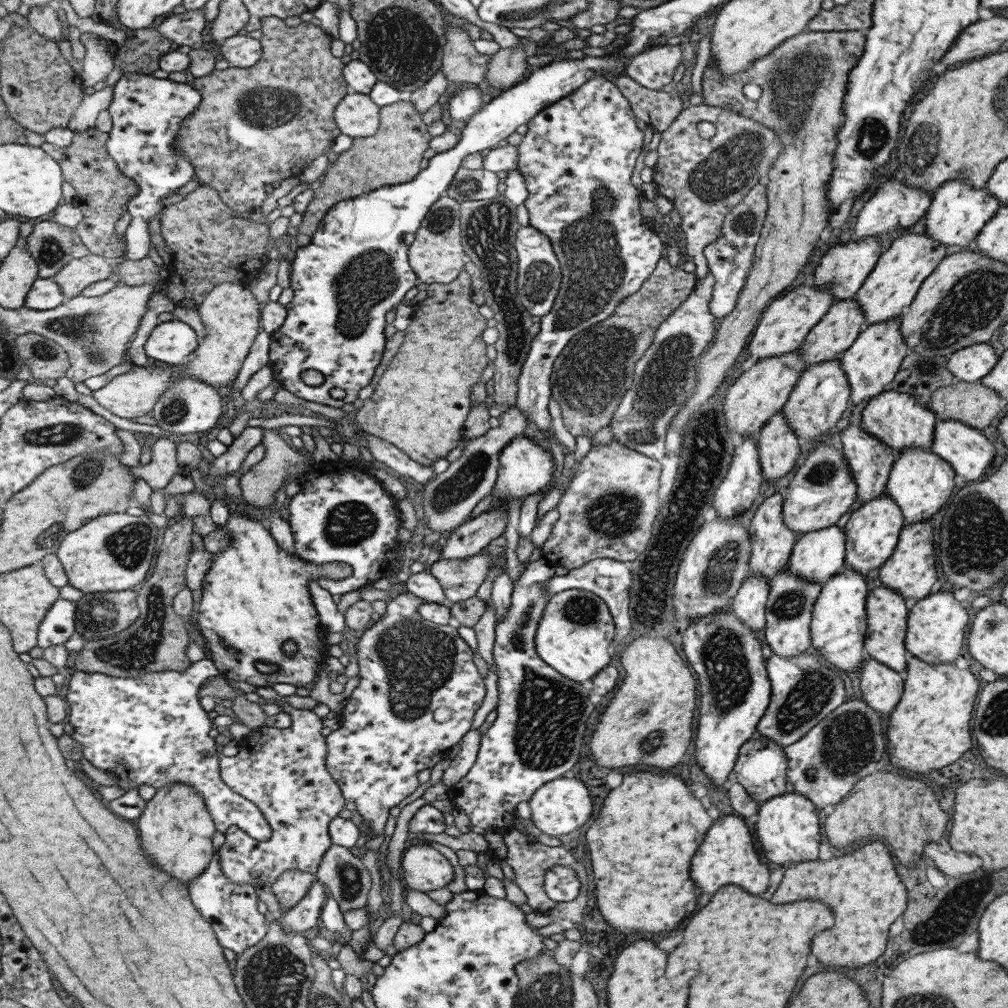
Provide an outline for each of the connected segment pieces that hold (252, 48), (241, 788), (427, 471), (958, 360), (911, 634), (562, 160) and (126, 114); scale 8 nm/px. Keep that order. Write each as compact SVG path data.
M248 35L230 36L217 46L218 52L229 62L229 67L249 68L262 55L260 41Z
M258 686L255 693L258 697L281 706L281 711L289 715L290 724L287 728L262 725L252 729L250 735L238 743L235 756L218 759L219 775L223 784L235 792L235 795L243 797L257 807L269 825L270 835L267 840L260 841L240 832L236 827L228 827L227 831L223 833L223 844L214 852L218 854L219 868L223 876L228 878L231 883L270 886L279 874L289 869L308 873L316 872L323 853L331 846L328 835L329 822L340 813L347 801L342 797L339 787L325 769L327 749L324 746L324 736L319 733L323 727L322 719L311 710L296 709L282 702L281 696L269 686Z
M372 434L364 436L367 440L367 453L377 462L377 465L384 467L387 471L396 476L409 476L415 482L425 484L434 477L432 467L423 466L411 460L402 450L396 446L381 440Z
M987 343L961 348L947 356L946 369L953 380L975 382L983 378L994 366L998 357Z
M952 590L937 591L915 601L906 618L904 647L907 654L933 666L953 662L963 646L963 630L969 622L969 613L964 606L953 599Z
M603 77L591 78L573 92L547 105L527 122L527 131L516 146L516 170L524 178L527 196L522 202L528 212L528 224L550 240L558 260L561 281L550 312L539 318L539 332L532 338L516 382L515 406L530 422L521 435L528 436L549 451L547 427L551 417L547 404L551 387L552 364L568 342L596 322L609 318L617 304L635 294L654 272L664 250L664 239L641 217L639 188L629 181L635 160L643 144L643 132L635 125L628 100L619 89Z
M137 73L121 75L112 92L107 108L112 123L105 148L115 161L117 170L136 187L136 193L126 204L126 210L132 219L124 230L123 237L125 258L139 260L146 256L148 246L151 246L145 221L153 216L158 218L158 212L163 206L161 198L173 194L193 176L193 167L174 146L174 136L183 119L199 104L200 96L187 83Z

